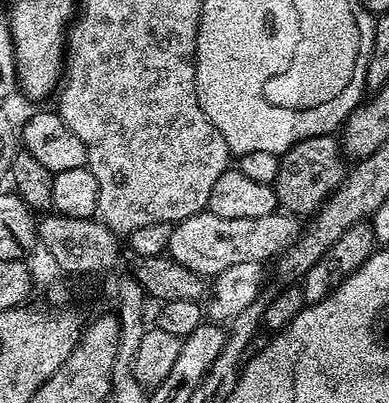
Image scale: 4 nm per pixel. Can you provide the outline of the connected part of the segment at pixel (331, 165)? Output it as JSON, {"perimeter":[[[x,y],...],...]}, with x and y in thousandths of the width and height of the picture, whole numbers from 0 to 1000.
{"perimeter":[[[859,333],[807,335],[792,345],[766,345],[763,352],[717,387],[717,417],[702,457],[707,501],[730,526],[761,538],[797,536],[820,521],[853,479],[889,447],[895,417],[887,412],[887,387],[877,355]]]}

